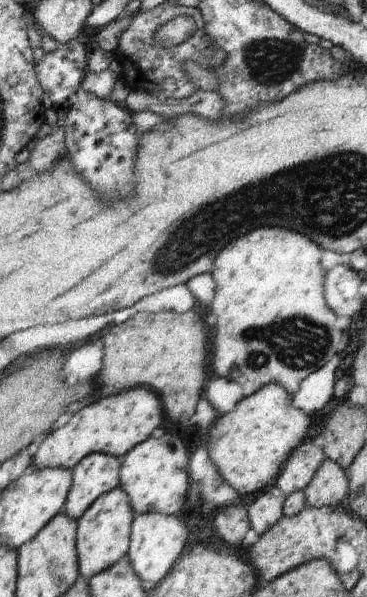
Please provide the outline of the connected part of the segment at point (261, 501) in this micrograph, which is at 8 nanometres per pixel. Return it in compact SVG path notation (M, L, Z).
M275 488L264 490L249 507L252 529L261 537L285 516L285 494L276 494Z

